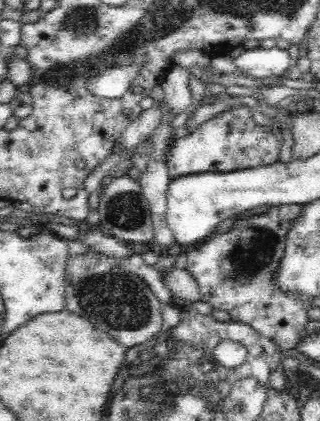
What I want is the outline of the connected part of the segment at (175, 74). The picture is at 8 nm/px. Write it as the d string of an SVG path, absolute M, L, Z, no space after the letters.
M177 64L170 66L165 78L160 83L165 94L165 102L169 104L172 113L180 114L192 104L192 95L188 82L191 72Z

